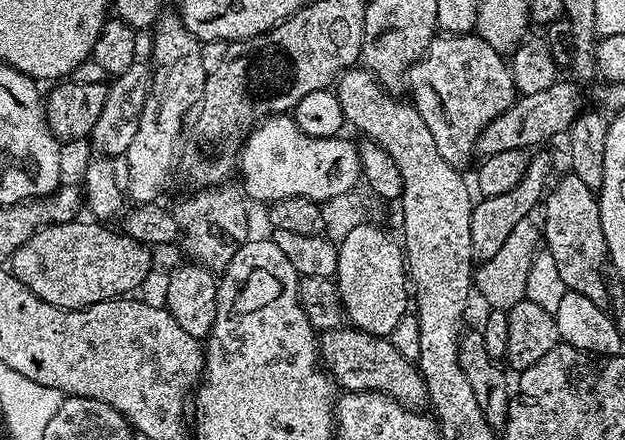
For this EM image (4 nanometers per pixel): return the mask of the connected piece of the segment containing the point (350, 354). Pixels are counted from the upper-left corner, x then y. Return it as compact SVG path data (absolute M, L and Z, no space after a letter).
M349 324L338 330L327 330L320 335L319 349L324 369L342 391L378 390L406 408L421 408L429 402L429 393L420 370L414 362L398 352L388 337L368 334Z

